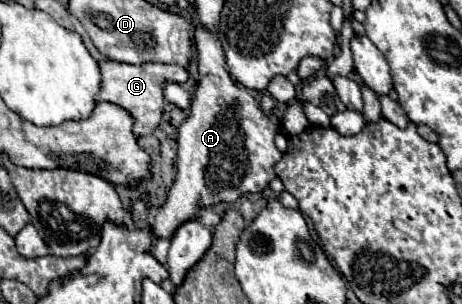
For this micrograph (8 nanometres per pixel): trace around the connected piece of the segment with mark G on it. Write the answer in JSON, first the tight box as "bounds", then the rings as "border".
{"bounds":[98,61,188,137],"border":[[[104,61],[100,63],[102,67],[102,91],[98,93],[100,101],[110,101],[134,115],[134,133],[138,137],[142,135],[152,135],[154,129],[162,121],[164,113],[164,95],[160,91],[164,89],[164,83],[174,81],[174,83],[186,83],[188,81],[188,71],[178,65],[162,65],[162,63],[142,63],[142,65],[128,65],[128,63],[118,63],[118,61]]]}

